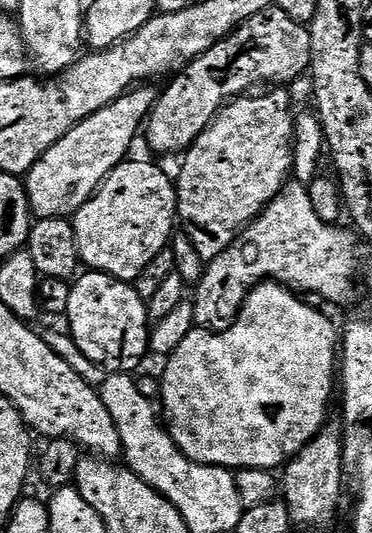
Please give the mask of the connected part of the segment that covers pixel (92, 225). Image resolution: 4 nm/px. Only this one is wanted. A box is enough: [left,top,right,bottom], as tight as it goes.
[73,158,177,282]

